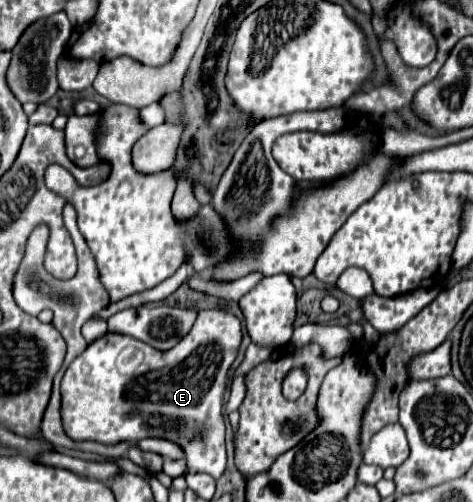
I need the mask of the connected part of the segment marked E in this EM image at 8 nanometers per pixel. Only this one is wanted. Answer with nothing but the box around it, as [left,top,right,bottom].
[62,315,242,477]

